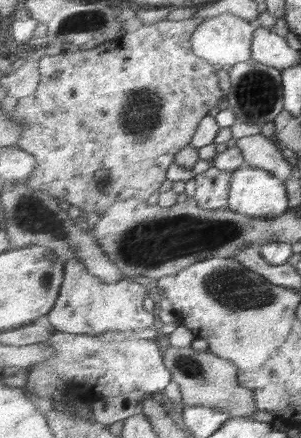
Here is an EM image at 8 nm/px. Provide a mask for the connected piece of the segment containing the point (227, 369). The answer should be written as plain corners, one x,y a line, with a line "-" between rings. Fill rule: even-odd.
171,346
164,354
164,360
173,372
174,381
180,386
186,406
214,407
233,418
253,418
255,413
259,413
255,390
241,385
240,369
233,360
219,357
211,351
197,351
193,346

